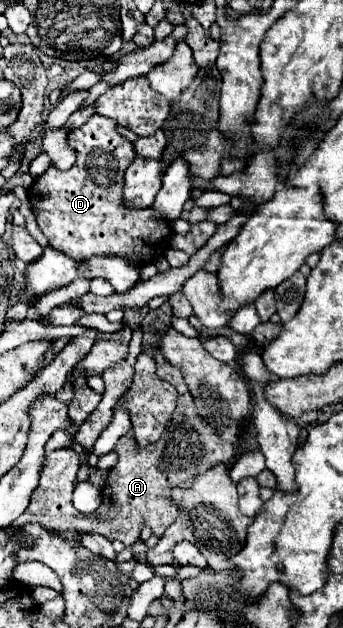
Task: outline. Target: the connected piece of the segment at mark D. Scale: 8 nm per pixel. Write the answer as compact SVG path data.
M94 114L84 126L68 134L68 144L76 152L76 164L66 172L50 166L28 190L30 206L50 246L74 260L88 260L92 256L124 256L134 264L142 264L144 256L148 256L148 262L154 262L168 250L172 234L170 224L154 218L152 208L128 212L118 206L120 192L124 190L124 172L136 158L132 142L116 132L114 120Z

